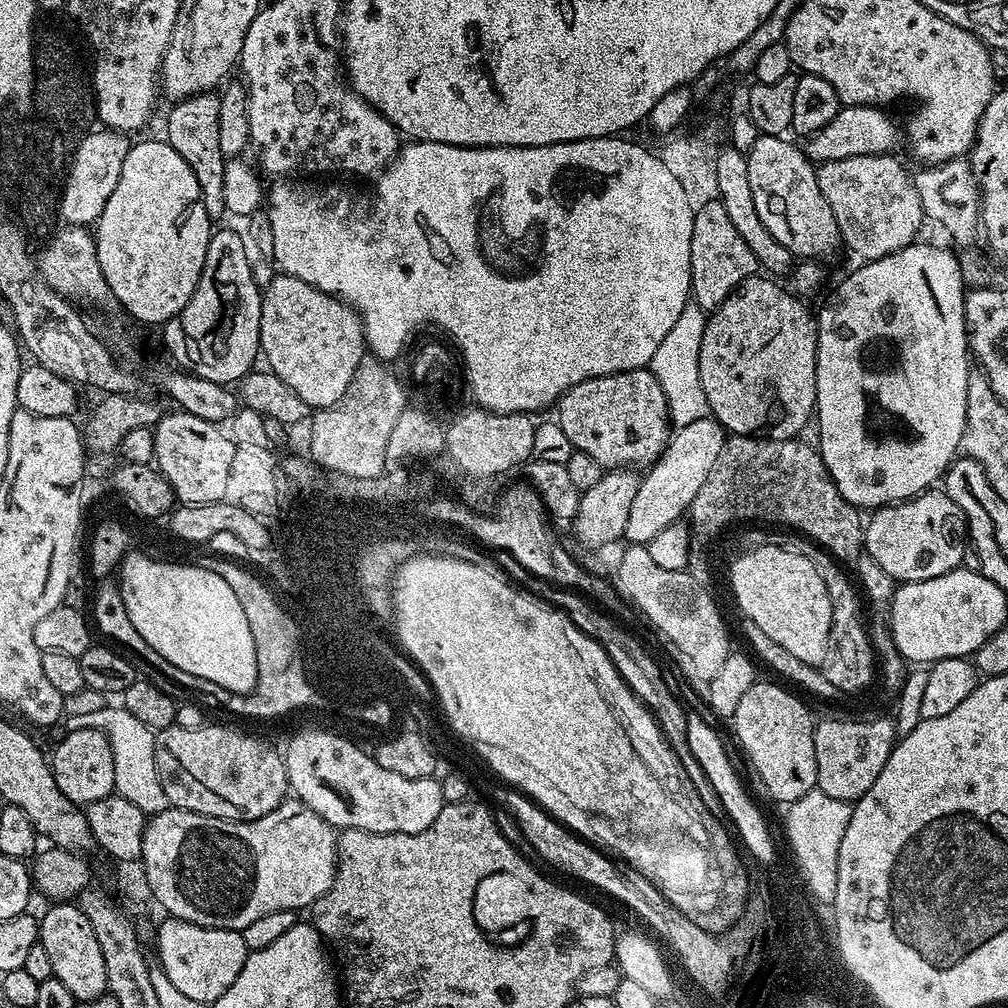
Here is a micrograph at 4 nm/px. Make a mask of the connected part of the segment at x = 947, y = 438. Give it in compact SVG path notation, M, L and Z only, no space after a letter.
M913 242L906 245L902 250L898 250L894 254L886 254L877 260L870 260L861 263L861 268L856 268L840 285L836 288L836 293L828 300L828 305L821 312L818 312L816 322L816 410L814 413L814 424L820 427L820 444L818 443L818 451L822 462L826 466L826 470L830 474L830 478L834 482L834 486L838 486L838 494L842 494L842 498L846 498L846 502L850 502L856 509L875 510L877 508L885 508L887 504L897 504L900 500L908 500L912 496L918 496L921 492L929 491L933 487L932 484L941 479L948 470L948 465L957 459L958 449L961 447L964 438L964 427L966 426L966 382L968 381L968 373L970 371L970 349L968 347L968 330L964 326L964 298L966 295L966 287L962 280L962 272L959 269L959 258L955 251L943 248L940 244L920 244L921 242Z

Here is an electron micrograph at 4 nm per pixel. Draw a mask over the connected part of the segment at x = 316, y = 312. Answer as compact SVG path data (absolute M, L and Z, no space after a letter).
M276 274L276 277L262 288L260 297L262 318L260 319L260 350L263 359L268 359L267 367L302 402L306 402L309 409L319 410L337 404L346 394L346 386L350 386L350 378L354 378L356 367L366 355L364 343L364 323L360 315L349 304L334 296L327 296L322 290L310 286L293 276Z

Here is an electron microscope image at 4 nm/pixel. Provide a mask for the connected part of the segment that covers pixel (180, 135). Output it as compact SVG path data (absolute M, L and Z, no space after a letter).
M215 91L199 92L196 96L187 96L185 100L177 100L168 112L168 133L166 139L168 144L194 170L194 178L198 178L198 190L202 206L206 206L206 214L209 218L223 217L224 195L224 161L222 149L218 144L218 114L219 95Z

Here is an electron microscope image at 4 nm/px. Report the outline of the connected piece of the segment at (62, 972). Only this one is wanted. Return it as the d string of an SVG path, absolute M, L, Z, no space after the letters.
M56 902L43 917L39 917L40 939L39 943L50 957L52 974L74 994L77 1002L98 998L108 992L106 963L102 958L101 947L98 946L97 935L90 926L86 914L72 902Z

